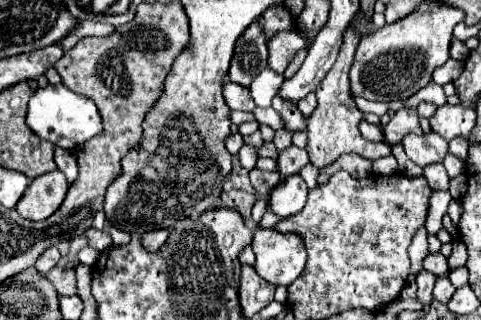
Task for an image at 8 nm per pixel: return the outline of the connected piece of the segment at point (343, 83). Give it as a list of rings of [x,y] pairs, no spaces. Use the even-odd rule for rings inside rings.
[[[349,26],[347,32],[345,32],[345,40],[343,40],[341,52],[337,56],[337,62],[333,64],[333,68],[327,72],[327,76],[317,86],[319,106],[307,118],[307,134],[309,134],[307,152],[309,152],[311,164],[315,164],[317,168],[323,168],[323,166],[333,164],[341,154],[347,154],[347,152],[355,152],[355,154],[359,154],[363,158],[369,158],[369,160],[375,160],[375,158],[383,158],[383,156],[391,156],[393,154],[387,144],[365,140],[361,136],[359,128],[357,128],[357,124],[359,124],[357,120],[363,120],[363,112],[355,106],[355,100],[351,98],[349,70],[353,66],[353,56],[355,56],[355,48],[357,48],[359,40],[361,38],[355,32],[355,28]]]

